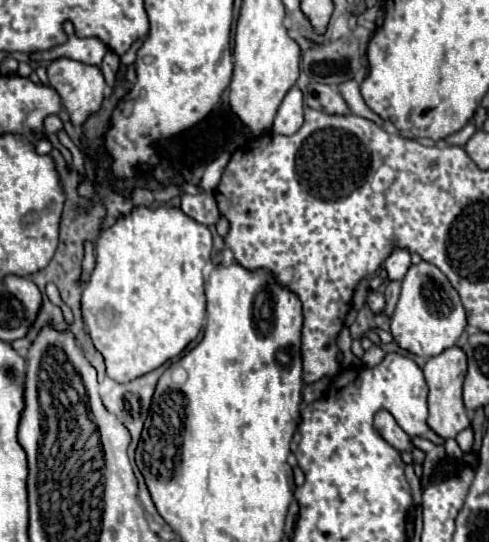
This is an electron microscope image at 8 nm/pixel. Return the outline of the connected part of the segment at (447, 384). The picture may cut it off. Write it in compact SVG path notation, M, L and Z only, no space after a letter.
M451 347L445 349L441 355L435 355L427 361L427 365L423 367L425 371L425 381L429 385L429 417L427 417L427 425L433 429L433 433L437 433L443 439L451 439L457 437L463 429L469 427L469 417L463 405L463 397L461 397L461 385L467 373L467 357L459 347Z

